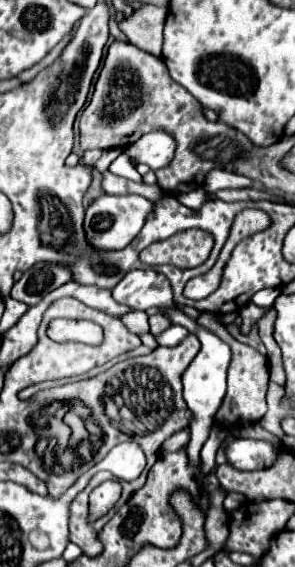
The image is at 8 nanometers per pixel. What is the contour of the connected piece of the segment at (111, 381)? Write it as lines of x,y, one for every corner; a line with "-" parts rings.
187,336
181,344
173,348
155,348
147,356
131,358
125,362
115,364
103,374
97,374
95,378
76,382
78,384
78,400
80,400
95,416
97,424
101,426
105,434
105,444
97,450
97,454
79,466
71,466
71,470
47,470
45,474
45,484
49,488
51,496
61,496
85,470
89,470
97,460
101,460
107,450
117,446
119,442
133,440
137,442
145,456
147,456
147,466
145,472
153,466
153,462
159,456
161,442
169,438
171,434
183,430
189,426
191,414
183,402
181,396
181,374
185,368
191,364
191,360
199,352
199,340
195,336

